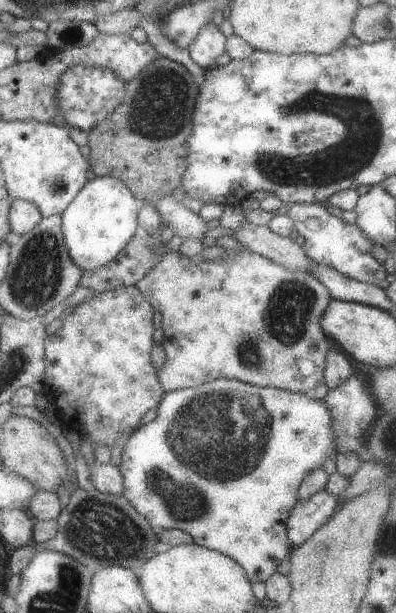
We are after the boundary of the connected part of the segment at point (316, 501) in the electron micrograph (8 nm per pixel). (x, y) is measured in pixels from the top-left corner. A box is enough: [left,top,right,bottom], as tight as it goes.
[285,489,337,547]

